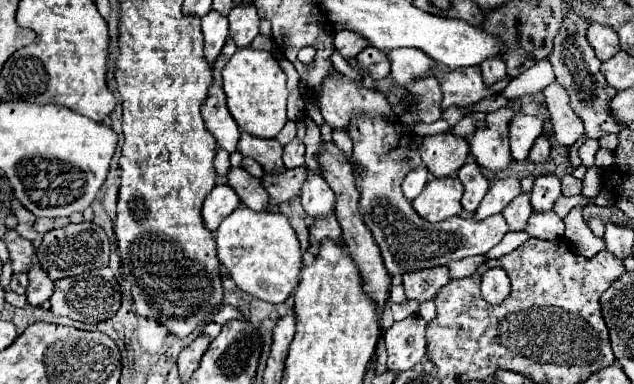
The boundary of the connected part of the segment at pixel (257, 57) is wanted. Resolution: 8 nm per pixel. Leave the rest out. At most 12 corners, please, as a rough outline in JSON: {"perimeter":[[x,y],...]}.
{"perimeter":[[238,48],[222,70],[240,130],[286,124],[286,74],[270,52]]}

